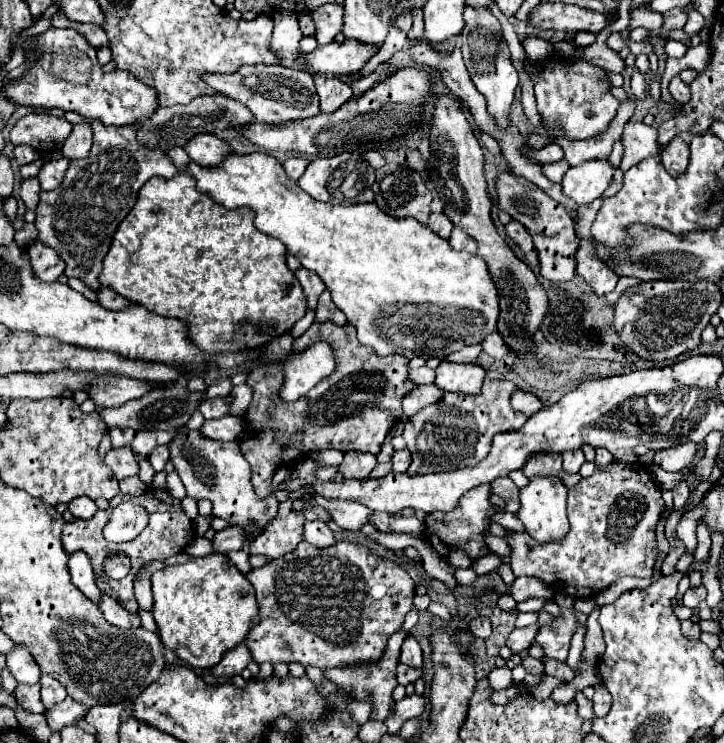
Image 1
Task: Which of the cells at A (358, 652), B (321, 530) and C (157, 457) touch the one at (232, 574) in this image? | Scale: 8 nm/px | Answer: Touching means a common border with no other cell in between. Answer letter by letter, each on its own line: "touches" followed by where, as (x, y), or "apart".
A: touches (258, 606)
B: apart
C: apart

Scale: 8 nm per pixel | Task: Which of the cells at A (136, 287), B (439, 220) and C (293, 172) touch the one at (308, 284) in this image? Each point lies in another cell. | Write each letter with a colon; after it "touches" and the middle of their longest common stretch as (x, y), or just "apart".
A: touches (302, 288)
B: apart
C: apart

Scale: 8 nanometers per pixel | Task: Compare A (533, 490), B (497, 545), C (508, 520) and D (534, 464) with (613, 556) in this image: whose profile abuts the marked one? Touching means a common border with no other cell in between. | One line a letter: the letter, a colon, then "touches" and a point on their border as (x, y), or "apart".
A: touches (567, 520)
B: touches (508, 546)
C: touches (514, 530)
D: touches (573, 483)

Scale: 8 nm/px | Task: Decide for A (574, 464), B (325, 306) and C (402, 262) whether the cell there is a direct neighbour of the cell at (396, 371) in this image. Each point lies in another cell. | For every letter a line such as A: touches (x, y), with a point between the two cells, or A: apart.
A: apart
B: touches (332, 321)
C: touches (372, 348)

